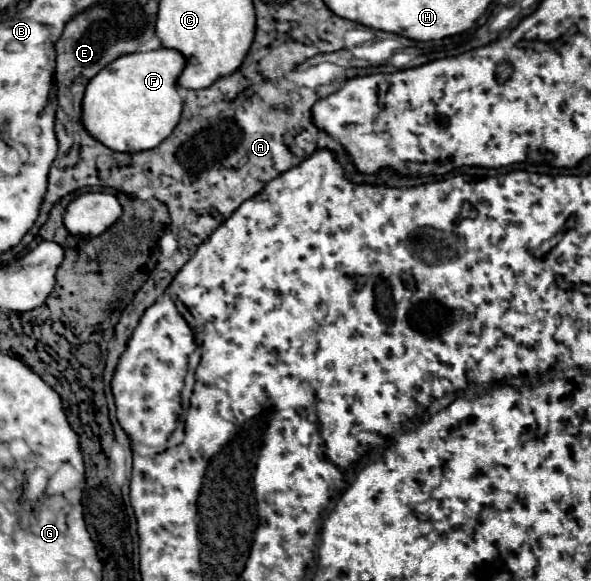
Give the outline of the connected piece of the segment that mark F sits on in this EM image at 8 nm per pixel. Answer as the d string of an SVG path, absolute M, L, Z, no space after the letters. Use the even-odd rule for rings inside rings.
M155 49L147 53L129 53L125 57L117 57L113 65L101 69L101 73L97 73L97 77L93 77L93 81L89 81L89 85L85 87L85 97L81 103L81 121L87 133L105 147L119 153L133 153L157 147L165 137L169 137L169 133L181 119L183 99L177 89L177 77L181 75L183 67L185 57L175 49Z

